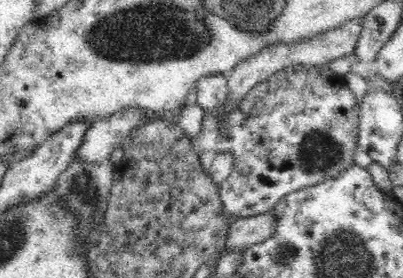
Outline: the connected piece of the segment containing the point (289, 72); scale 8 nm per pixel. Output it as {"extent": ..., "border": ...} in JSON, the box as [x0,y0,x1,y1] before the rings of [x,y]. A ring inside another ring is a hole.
{"extent":[195,64,360,217],"border":[[[297,64],[276,72],[268,80],[254,86],[238,105],[232,113],[226,113],[224,106],[206,111],[202,134],[195,139],[195,146],[198,146],[200,138],[200,148],[212,148],[216,154],[230,151],[234,155],[232,172],[218,185],[226,214],[249,217],[272,211],[290,193],[338,178],[354,160],[359,140],[360,107],[345,77],[333,73],[328,65]]]}

